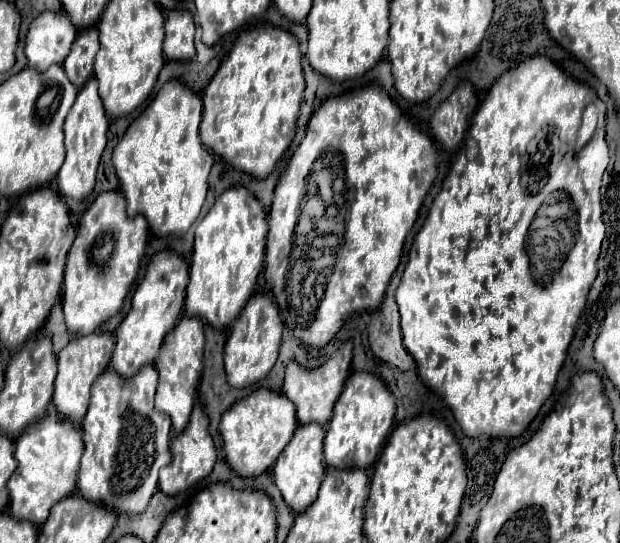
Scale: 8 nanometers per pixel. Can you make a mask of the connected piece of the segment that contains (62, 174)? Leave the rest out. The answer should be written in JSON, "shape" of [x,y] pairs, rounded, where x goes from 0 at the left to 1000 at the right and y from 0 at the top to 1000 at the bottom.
{"shape":[[[147,142],[147,153],[140,153],[140,160],[127,164],[124,182],[121,182],[118,197],[111,201],[105,230],[102,230],[108,289],[92,319],[92,344],[105,363],[131,370],[150,352],[160,293],[163,293],[163,282],[173,263],[173,234],[176,234],[176,215],[166,204],[166,190],[156,171],[156,145]]]}

